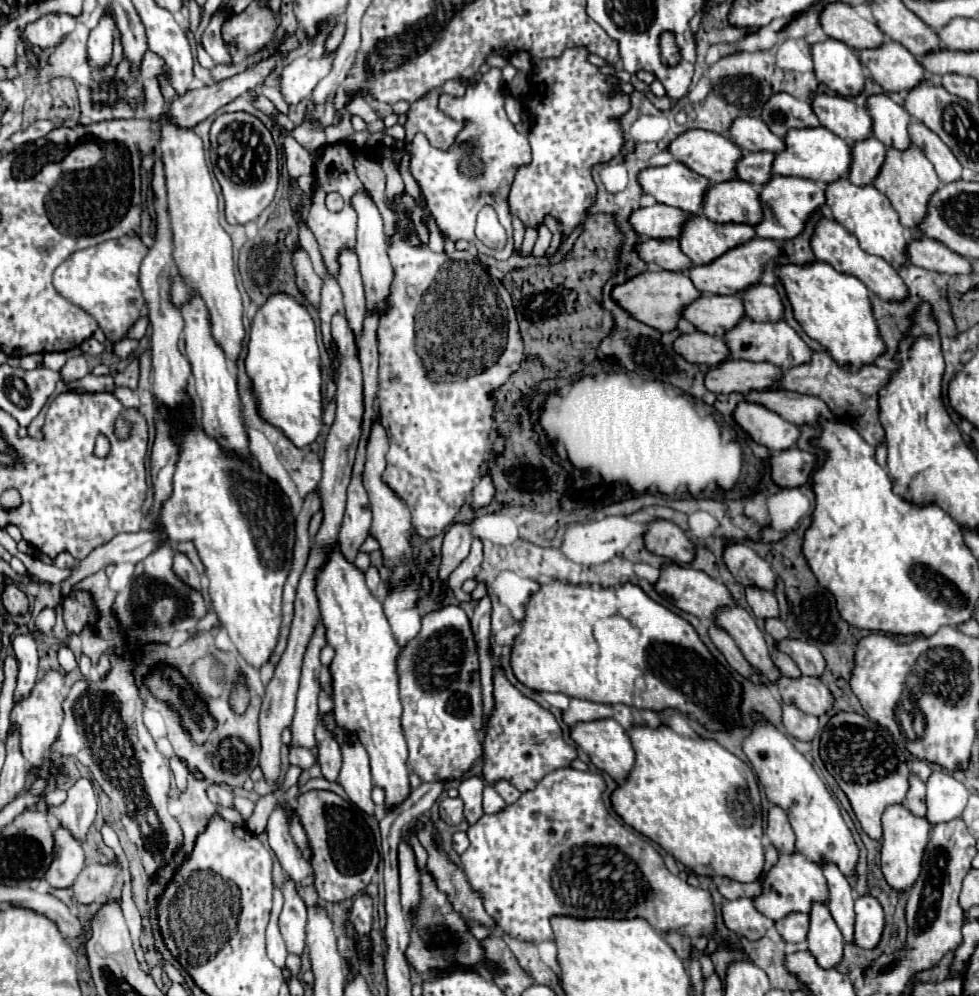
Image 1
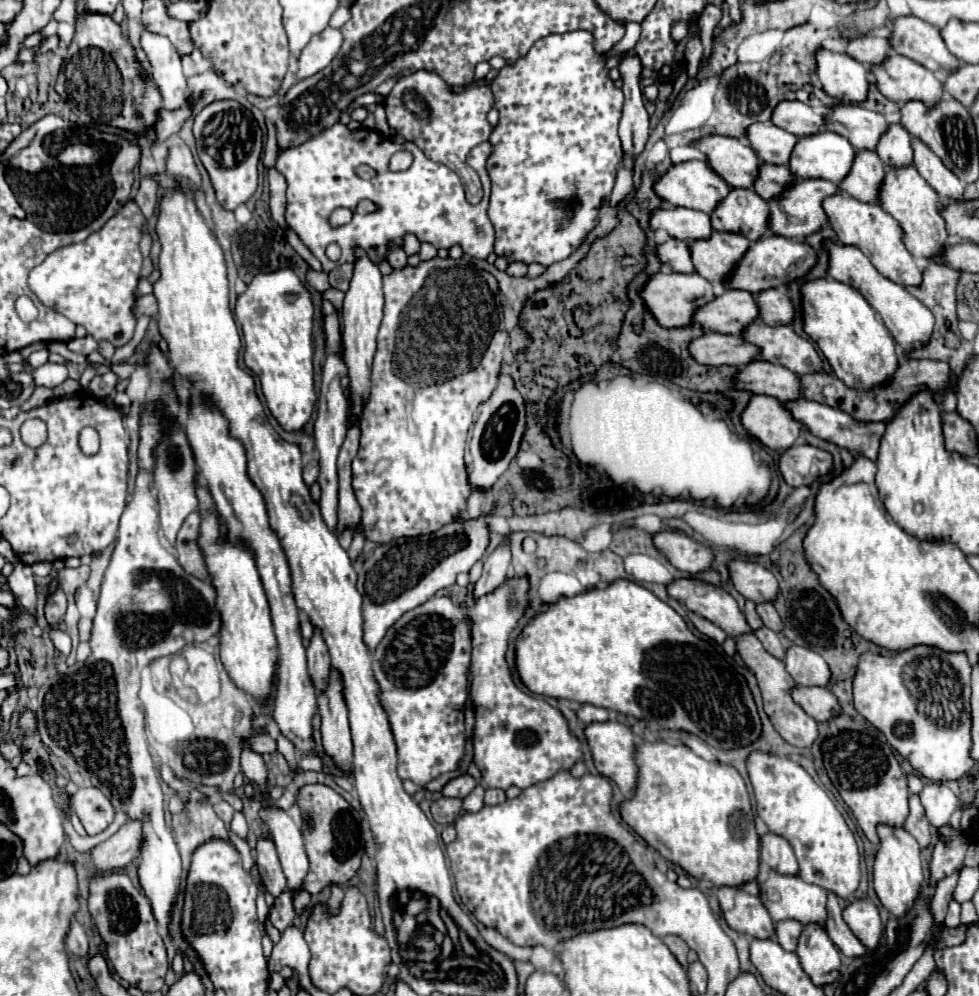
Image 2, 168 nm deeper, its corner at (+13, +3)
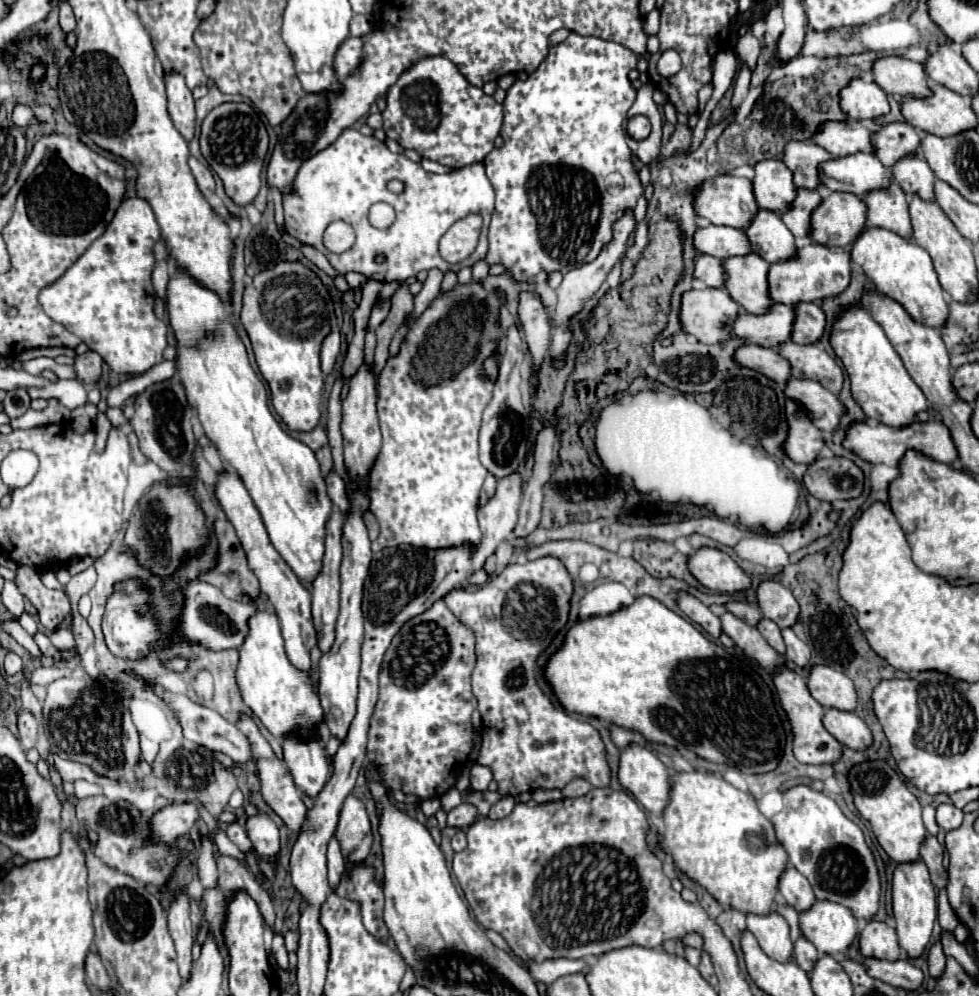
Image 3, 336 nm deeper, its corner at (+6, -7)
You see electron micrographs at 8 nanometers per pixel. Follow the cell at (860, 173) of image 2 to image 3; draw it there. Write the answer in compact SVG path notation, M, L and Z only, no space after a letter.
M893 183L889 189L871 191L863 199L869 209L867 223L869 227L891 229L899 237L911 239L911 219L907 213L907 195L903 189Z

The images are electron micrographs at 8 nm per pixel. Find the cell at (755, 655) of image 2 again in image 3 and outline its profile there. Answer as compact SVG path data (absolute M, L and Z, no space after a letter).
M783 667L783 669L777 671L777 675L773 679L775 679L775 687L777 687L777 693L779 693L781 707L785 709L785 713L791 721L791 727L793 727L793 735L795 735L793 753L795 753L797 761L809 763L809 765L833 765L833 763L837 763L839 757L843 755L843 745L823 727L825 709L823 709L823 705L819 705L811 697L805 677Z

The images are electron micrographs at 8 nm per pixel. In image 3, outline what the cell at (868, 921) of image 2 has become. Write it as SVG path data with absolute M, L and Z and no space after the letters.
M869 921L861 931L859 943L863 957L885 959L885 961L901 959L901 947L897 943L895 929L887 927L881 921Z

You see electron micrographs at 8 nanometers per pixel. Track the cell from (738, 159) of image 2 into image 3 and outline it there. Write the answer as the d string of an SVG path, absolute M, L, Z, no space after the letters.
M761 161L755 165L753 191L761 209L783 213L795 201L793 173L783 161Z

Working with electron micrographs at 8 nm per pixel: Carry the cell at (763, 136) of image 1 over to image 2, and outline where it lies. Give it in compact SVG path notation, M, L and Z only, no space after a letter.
M752 123L748 131L744 131L746 139L750 141L750 147L760 155L760 161L768 161L774 165L786 165L792 153L792 147L796 145L798 137L774 127L772 123Z

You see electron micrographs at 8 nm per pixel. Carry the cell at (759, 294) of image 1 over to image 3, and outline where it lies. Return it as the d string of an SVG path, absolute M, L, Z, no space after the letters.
M799 303L795 305L795 325L791 339L799 345L811 345L821 339L827 327L827 319L823 309L817 303Z

